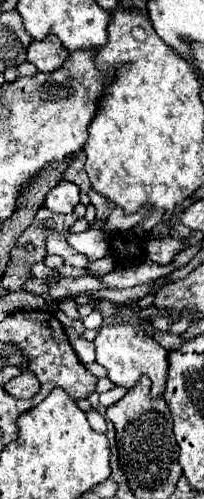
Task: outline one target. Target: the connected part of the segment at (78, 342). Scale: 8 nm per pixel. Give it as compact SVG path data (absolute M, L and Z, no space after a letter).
M70 326L70 328L66 328L66 334L68 334L70 344L72 344L72 348L76 350L76 354L78 354L78 358L80 358L82 362L94 362L94 360L96 360L94 344L92 344L92 342L84 340L82 336L78 336L78 334L74 332L74 328L72 328L72 326Z

